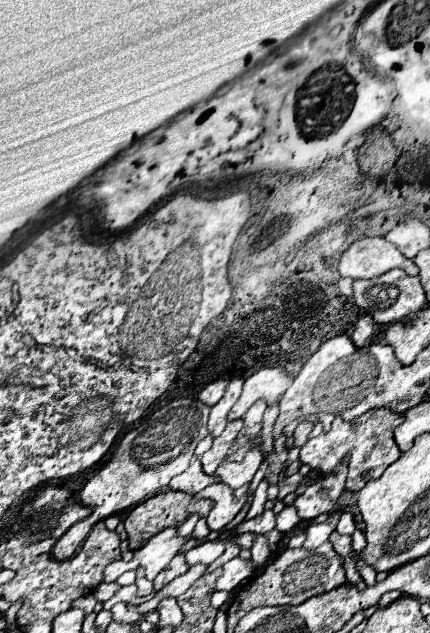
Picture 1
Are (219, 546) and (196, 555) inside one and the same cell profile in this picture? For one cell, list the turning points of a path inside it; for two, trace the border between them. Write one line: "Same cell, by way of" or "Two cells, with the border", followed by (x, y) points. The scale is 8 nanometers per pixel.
Same cell, by way of (208, 553)

